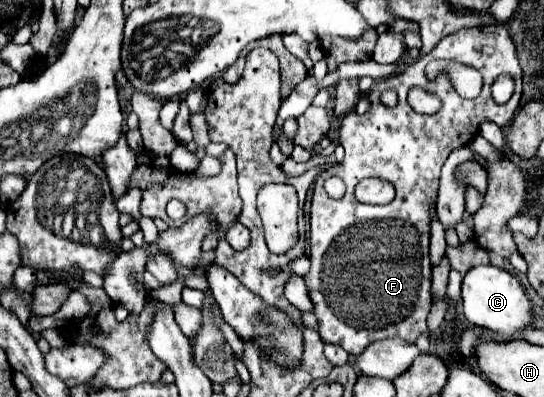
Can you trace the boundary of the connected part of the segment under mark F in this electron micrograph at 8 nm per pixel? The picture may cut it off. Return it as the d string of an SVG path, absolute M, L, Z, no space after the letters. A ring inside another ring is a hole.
M463 27L439 41L431 53L417 59L403 73L373 85L367 97L371 99L371 109L365 115L351 111L341 121L339 143L345 149L345 159L333 169L319 173L315 179L309 229L311 269L303 277L319 323L319 337L323 343L341 345L351 355L359 355L363 347L373 341L401 337L409 343L417 343L419 335L431 335L427 327L427 315L433 305L429 205L437 197L441 167L449 153L467 145L477 135L483 119L505 127L517 113L521 99L521 67L515 55L515 43L505 27ZM435 59L457 61L477 69L483 75L479 97L459 97L447 73L429 81L425 65ZM501 73L509 73L515 81L513 97L505 105L497 105L491 97L491 85ZM413 87L421 87L439 97L441 109L433 115L415 113L407 101L407 93ZM387 89L397 93L395 107L381 103L381 93ZM371 175L387 179L395 187L395 201L387 205L365 205L355 199L355 185ZM329 177L341 177L347 185L347 193L341 201L327 195L323 183Z

